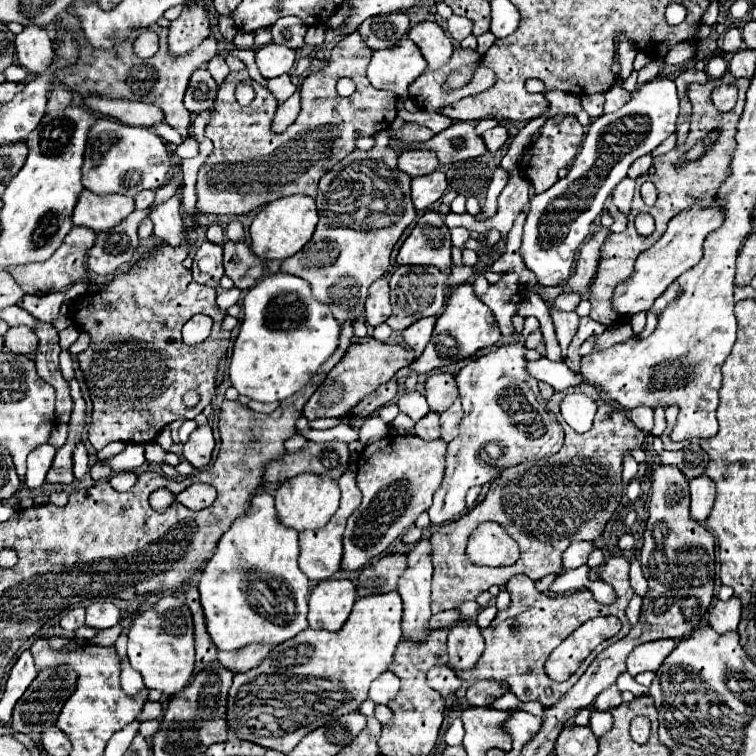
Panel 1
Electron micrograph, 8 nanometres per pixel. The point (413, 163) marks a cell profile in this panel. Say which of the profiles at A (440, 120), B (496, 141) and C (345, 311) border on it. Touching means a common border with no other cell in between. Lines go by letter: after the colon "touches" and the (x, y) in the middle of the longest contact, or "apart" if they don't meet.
A: apart
B: apart
C: touches (398, 168)

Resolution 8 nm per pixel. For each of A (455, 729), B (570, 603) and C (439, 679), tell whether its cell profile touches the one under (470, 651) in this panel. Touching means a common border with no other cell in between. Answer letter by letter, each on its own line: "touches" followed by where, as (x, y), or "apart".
A: apart
B: touches (479, 657)
C: touches (451, 668)

